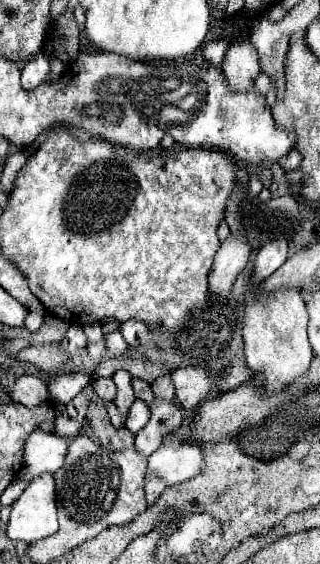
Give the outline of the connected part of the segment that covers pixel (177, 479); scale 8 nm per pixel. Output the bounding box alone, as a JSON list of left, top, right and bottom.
[144,440,204,504]

